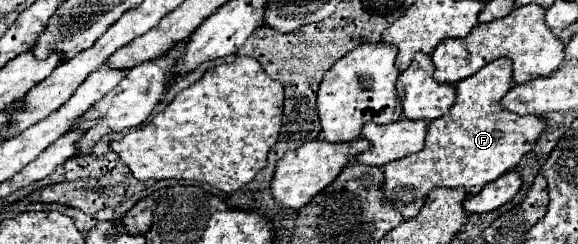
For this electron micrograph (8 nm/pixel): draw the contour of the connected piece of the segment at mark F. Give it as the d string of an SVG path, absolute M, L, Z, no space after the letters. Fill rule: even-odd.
M508 58L494 60L476 76L456 84L456 102L446 116L428 124L424 148L398 162L384 166L384 194L396 204L400 200L400 214L404 220L414 218L432 188L464 188L468 194L478 194L488 182L512 170L520 158L532 150L532 144L544 130L544 120L536 116L516 116L502 112L500 98L512 84L512 62ZM394 192L400 192L394 196ZM394 196L394 198L392 198Z

